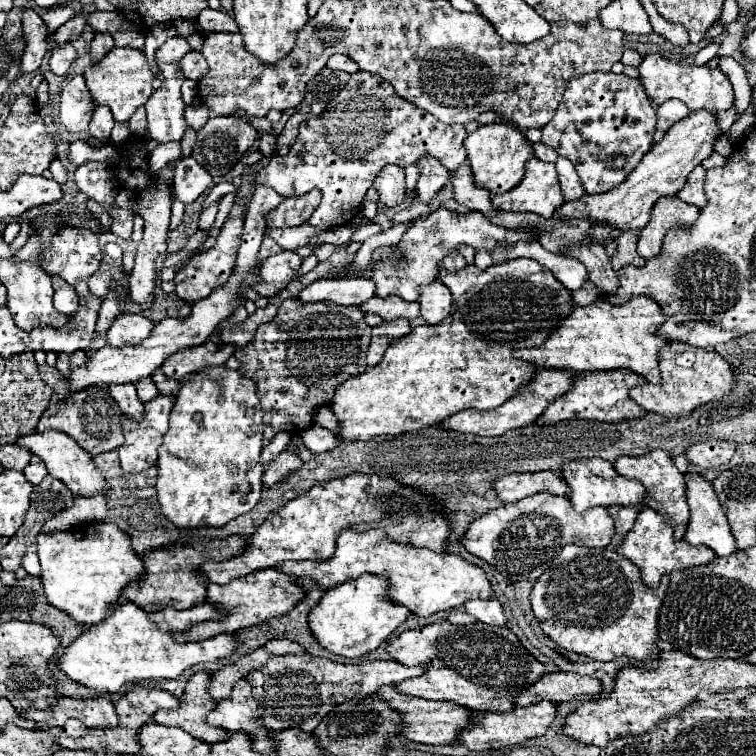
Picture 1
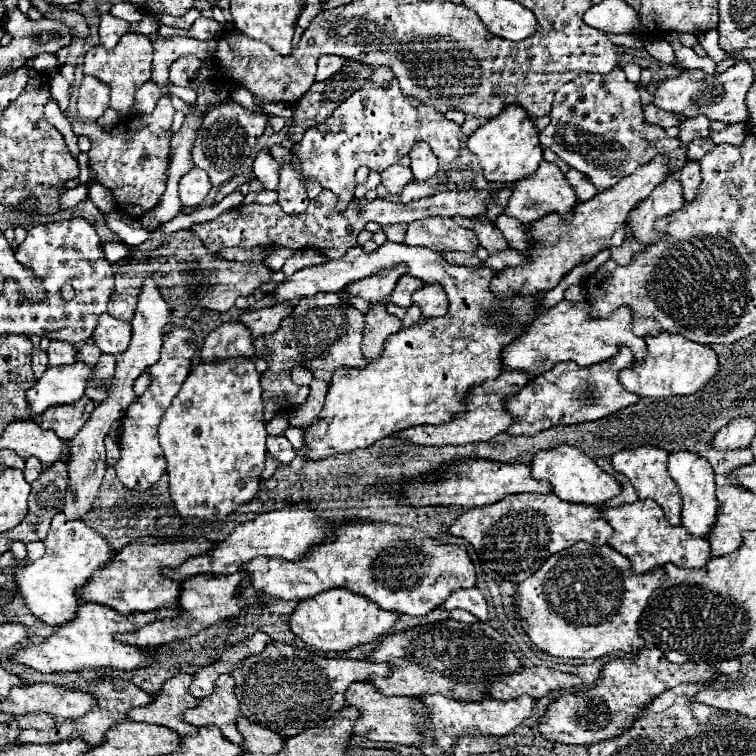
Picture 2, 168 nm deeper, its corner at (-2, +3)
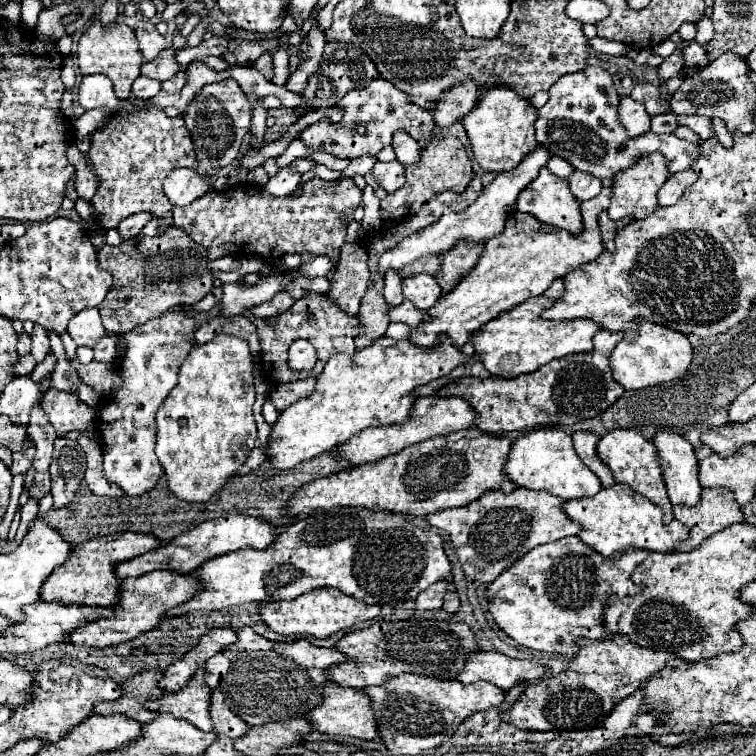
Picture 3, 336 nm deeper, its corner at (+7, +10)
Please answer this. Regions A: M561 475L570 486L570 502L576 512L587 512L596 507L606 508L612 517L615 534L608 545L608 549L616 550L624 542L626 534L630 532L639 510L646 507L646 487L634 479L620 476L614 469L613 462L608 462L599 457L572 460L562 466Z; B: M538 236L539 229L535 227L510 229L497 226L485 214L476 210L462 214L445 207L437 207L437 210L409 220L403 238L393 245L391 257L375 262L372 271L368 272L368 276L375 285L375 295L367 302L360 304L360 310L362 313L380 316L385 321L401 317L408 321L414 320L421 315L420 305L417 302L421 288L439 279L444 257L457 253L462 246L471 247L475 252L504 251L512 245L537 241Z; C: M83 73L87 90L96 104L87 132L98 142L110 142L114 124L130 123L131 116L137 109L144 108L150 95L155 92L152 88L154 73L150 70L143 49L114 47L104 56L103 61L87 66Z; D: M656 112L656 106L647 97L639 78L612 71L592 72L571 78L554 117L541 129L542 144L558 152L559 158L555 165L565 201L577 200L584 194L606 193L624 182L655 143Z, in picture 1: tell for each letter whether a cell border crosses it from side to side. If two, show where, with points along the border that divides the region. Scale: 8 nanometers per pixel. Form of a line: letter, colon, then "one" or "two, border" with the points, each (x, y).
A: two, border (607, 508), (614, 505), (630, 506), (637, 511)
B: two, border (375, 295), (384, 297), (394, 294), (408, 301), (416, 301)
C: two, border (96, 105), (103, 104), (110, 111), (115, 122)
D: two, border (559, 156), (563, 155), (571, 163), (585, 193)

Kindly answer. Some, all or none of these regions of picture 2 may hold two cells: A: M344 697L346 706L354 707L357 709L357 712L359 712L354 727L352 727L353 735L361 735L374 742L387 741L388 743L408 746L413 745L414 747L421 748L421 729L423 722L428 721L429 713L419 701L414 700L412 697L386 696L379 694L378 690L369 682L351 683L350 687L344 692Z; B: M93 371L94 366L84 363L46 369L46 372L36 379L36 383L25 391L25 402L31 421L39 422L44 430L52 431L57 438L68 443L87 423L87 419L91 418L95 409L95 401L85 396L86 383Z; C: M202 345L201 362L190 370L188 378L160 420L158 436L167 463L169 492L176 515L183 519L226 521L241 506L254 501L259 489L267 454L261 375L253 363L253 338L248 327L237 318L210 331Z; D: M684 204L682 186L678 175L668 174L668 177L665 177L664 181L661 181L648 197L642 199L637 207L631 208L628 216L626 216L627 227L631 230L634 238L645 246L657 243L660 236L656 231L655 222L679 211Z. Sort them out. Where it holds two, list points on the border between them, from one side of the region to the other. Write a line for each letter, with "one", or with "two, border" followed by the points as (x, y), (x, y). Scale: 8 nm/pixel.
A: one
B: two, border (84, 396), (72, 403), (50, 406), (40, 416), (39, 422)
C: two, border (249, 358), (240, 355), (201, 362)
D: one

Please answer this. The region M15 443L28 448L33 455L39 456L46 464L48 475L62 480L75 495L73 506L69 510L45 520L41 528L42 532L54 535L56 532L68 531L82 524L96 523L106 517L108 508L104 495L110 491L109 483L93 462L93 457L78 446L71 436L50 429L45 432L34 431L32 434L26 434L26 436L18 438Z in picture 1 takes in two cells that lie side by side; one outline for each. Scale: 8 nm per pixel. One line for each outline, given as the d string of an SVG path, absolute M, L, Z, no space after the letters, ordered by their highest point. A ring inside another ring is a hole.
M45 430L45 432L34 431L32 434L26 434L16 440L16 445L24 446L33 452L33 455L39 456L48 470L48 475L62 480L68 489L75 496L84 498L96 496L96 494L106 495L110 491L110 486L104 475L93 462L87 452L81 446L78 446L68 434L58 432L58 430Z
M96 494L88 498L75 496L73 506L45 520L41 531L54 535L56 532L68 531L82 524L96 523L106 517L107 511L104 495Z

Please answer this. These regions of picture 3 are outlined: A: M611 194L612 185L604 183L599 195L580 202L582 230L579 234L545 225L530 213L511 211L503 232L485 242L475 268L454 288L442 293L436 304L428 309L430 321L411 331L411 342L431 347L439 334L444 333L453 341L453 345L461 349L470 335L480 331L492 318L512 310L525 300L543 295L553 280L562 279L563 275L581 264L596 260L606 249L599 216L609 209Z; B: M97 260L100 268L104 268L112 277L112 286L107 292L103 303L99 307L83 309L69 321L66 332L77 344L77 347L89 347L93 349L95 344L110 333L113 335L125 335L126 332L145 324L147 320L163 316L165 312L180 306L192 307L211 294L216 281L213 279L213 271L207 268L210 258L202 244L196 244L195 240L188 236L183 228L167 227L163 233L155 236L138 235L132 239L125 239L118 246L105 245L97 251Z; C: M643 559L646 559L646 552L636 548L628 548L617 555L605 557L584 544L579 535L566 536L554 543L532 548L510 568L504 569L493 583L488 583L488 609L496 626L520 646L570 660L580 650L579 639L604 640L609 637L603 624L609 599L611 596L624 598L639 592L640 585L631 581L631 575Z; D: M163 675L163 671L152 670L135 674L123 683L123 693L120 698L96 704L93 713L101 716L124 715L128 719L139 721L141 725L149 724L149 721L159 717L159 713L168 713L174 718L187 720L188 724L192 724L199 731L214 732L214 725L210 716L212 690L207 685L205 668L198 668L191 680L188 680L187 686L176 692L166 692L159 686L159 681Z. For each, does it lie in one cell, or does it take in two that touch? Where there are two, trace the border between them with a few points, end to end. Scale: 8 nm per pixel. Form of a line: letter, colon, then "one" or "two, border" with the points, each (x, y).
A: one
B: two, border (98, 307), (102, 326), (109, 333)
C: one
D: two, border (165, 691), (158, 699), (149, 700), (145, 704), (152, 710), (159, 712)

